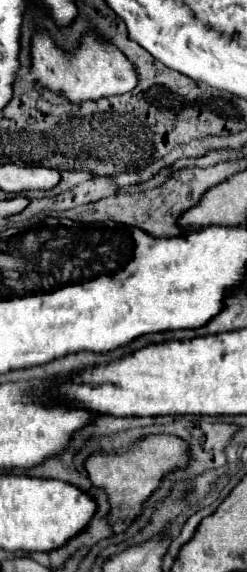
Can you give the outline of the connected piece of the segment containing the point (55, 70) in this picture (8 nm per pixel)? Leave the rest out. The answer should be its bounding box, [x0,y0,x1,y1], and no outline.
[32,32,138,102]

